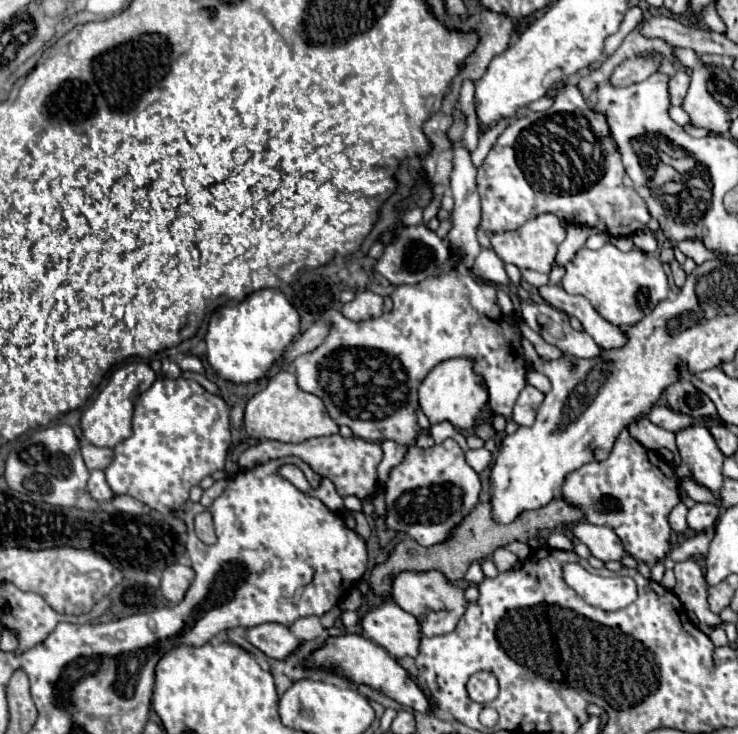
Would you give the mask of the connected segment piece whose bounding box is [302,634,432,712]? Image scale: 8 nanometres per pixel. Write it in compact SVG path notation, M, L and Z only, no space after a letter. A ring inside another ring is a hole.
M342 634L342 636L332 636L324 642L324 646L316 648L304 662L304 668L316 668L316 670L326 670L336 676L344 676L350 682L356 684L366 684L374 690L380 690L388 698L396 700L398 704L412 708L416 712L430 712L432 706L428 702L428 696L424 690L420 690L418 680L410 674L408 668L404 668L394 656L390 656L382 646L376 642L360 636L360 634Z

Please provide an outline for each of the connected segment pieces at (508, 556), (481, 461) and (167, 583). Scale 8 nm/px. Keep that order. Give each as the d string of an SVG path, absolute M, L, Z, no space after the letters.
M498 548L498 550L494 552L492 560L494 560L494 564L496 564L498 572L506 572L506 570L514 568L514 566L516 566L516 562L518 562L518 558L516 558L512 552L508 552L506 548Z
M486 448L466 450L466 462L480 474L482 470L486 470L492 464L492 454Z
M180 562L170 564L170 568L162 572L160 588L164 598L168 598L172 604L178 604L184 598L192 580L194 580L194 570L190 566L184 566Z

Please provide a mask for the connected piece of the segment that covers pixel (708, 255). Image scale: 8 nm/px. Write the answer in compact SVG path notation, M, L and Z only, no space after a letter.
M686 240L686 242L678 242L676 246L678 246L686 256L694 258L696 264L702 264L704 260L714 260L714 258L718 258L714 252L706 250L700 240Z

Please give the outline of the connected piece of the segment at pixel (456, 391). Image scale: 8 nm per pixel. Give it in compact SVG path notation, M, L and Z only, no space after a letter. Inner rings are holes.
M450 358L440 362L430 370L418 388L420 408L430 418L432 424L442 420L452 422L458 430L468 430L478 420L482 408L488 402L488 392L482 384L482 378L474 372L474 362L470 358Z

